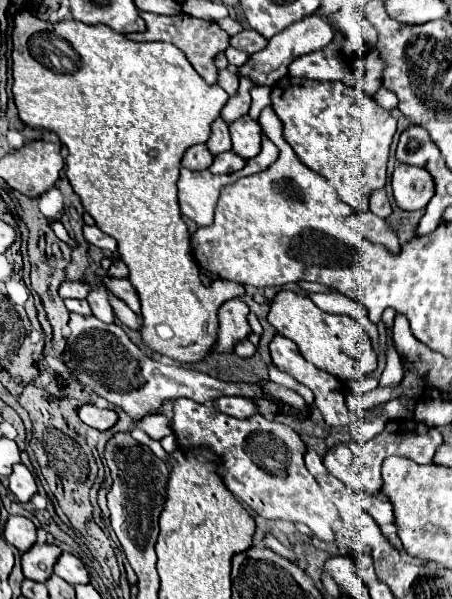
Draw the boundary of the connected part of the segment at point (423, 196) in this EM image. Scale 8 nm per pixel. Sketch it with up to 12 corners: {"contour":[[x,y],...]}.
{"contour":[[398,165],[392,175],[400,209],[424,209],[434,177],[422,167]]}

